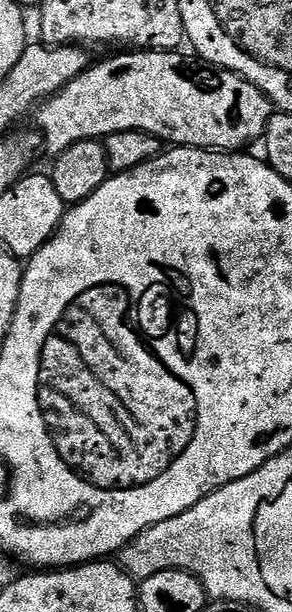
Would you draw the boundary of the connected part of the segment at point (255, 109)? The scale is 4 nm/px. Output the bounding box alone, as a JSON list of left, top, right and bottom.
[35,49,275,157]

